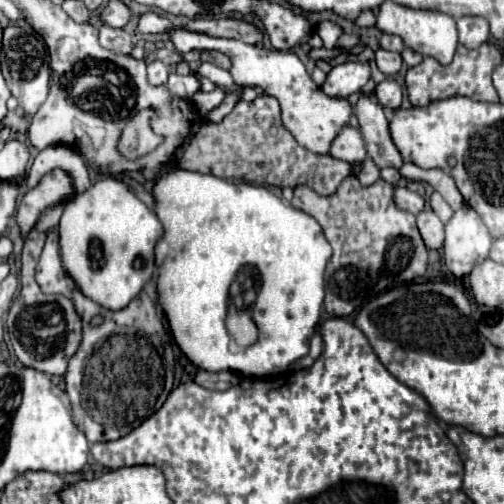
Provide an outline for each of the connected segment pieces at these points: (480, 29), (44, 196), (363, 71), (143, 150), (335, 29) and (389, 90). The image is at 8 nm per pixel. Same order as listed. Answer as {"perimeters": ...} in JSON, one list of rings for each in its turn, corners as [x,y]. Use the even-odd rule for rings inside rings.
{"perimeters":[[[[463,16],[457,20],[459,42],[465,48],[477,48],[489,40],[489,22],[479,16]]],[[[51,170],[49,174],[45,174],[41,178],[41,182],[35,188],[31,188],[19,204],[17,222],[21,226],[21,236],[25,238],[31,232],[41,210],[45,210],[51,204],[65,202],[73,194],[75,194],[75,190],[73,190],[71,178],[63,170]]],[[[345,62],[333,66],[327,74],[321,90],[331,98],[347,98],[353,92],[359,92],[371,78],[371,66],[367,62]]],[[[145,108],[145,110],[137,112],[131,118],[131,122],[125,126],[121,140],[119,140],[119,152],[123,156],[135,160],[139,156],[149,154],[163,142],[163,138],[157,136],[149,126],[149,120],[153,114],[155,114],[153,108]]],[[[323,22],[323,24],[319,24],[319,30],[321,30],[323,46],[325,46],[327,50],[331,50],[331,48],[335,46],[337,38],[341,36],[341,28],[339,28],[337,24],[333,24],[333,22]]],[[[383,80],[381,84],[377,84],[375,96],[381,102],[381,106],[391,108],[391,110],[397,110],[401,106],[403,92],[401,92],[401,86],[395,80]]]]}

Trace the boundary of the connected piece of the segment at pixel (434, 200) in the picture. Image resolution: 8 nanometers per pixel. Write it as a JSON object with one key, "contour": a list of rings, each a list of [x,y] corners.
{"contour":[[[433,192],[433,194],[431,194],[431,208],[433,208],[433,212],[435,212],[443,222],[447,222],[447,220],[453,216],[453,210],[451,210],[449,204],[441,198],[439,192]]]}

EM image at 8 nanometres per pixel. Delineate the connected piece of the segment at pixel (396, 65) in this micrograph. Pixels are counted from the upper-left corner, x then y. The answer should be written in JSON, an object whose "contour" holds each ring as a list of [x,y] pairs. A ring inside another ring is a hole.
{"contour":[[[377,48],[375,50],[375,60],[377,60],[377,66],[379,70],[385,74],[385,76],[393,76],[399,72],[403,60],[397,52],[389,52],[389,50],[383,50],[383,48]]]}

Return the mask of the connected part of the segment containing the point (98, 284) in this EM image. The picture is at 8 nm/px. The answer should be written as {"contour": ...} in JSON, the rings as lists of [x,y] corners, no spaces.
{"contour":[[[109,176],[83,194],[75,194],[59,222],[61,260],[81,292],[103,308],[125,308],[153,274],[153,248],[163,236],[157,214],[147,208],[129,184]]]}

